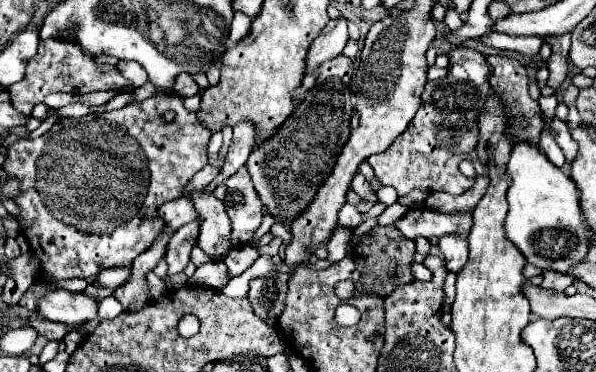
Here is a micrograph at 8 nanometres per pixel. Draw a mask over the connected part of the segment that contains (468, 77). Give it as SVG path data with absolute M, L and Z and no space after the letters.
M455 46L447 54L449 54L449 74L441 80L425 84L421 106L411 124L407 126L405 134L401 134L401 138L397 138L385 152L373 154L367 160L375 170L377 180L385 186L393 186L399 196L405 196L411 190L425 190L425 192L443 190L447 194L467 192L469 186L475 184L475 178L465 178L459 172L459 162L465 158L469 158L475 164L477 176L487 176L487 166L481 164L477 150L469 154L455 154L443 148L441 142L437 142L437 132L441 130L461 130L477 124L481 112L485 110L487 96L491 94L489 84L491 70L481 52Z

